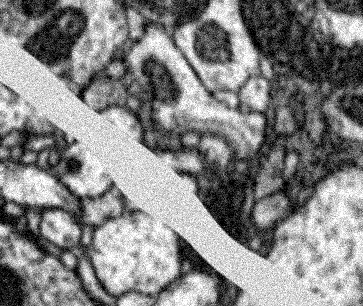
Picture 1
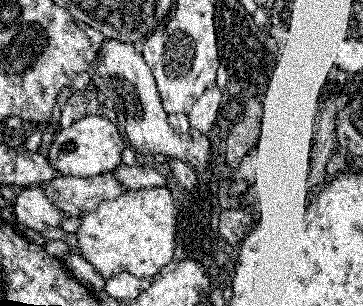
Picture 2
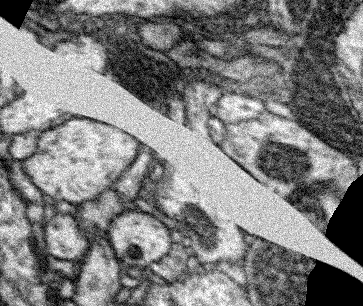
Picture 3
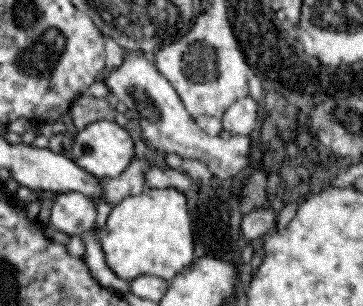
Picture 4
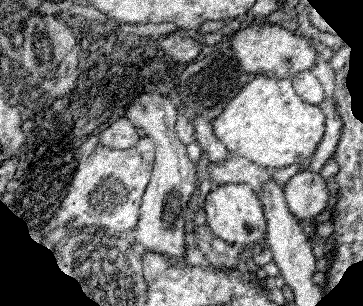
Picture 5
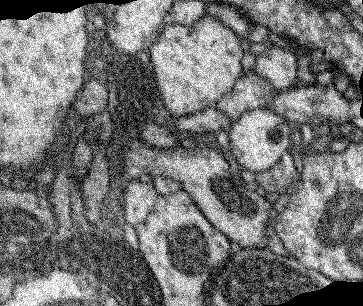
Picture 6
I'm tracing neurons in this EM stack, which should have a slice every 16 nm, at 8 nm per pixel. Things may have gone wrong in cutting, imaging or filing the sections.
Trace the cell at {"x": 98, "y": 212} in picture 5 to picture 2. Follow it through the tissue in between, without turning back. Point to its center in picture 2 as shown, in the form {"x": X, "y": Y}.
{"x": 185, "y": 57}

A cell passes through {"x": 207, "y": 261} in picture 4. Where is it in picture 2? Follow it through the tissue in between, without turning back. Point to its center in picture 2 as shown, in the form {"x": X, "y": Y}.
{"x": 175, "y": 288}

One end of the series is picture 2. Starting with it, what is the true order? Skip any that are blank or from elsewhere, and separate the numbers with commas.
2, 6, 3, 1, 4, 5

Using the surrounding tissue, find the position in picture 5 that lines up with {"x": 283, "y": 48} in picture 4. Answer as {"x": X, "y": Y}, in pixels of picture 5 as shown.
{"x": 38, "y": 154}

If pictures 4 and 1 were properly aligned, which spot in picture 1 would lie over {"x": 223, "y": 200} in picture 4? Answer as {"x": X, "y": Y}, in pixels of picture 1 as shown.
{"x": 236, "y": 186}

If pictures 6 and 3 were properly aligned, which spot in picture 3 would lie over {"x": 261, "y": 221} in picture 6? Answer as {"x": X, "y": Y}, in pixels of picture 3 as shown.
{"x": 217, "y": 257}

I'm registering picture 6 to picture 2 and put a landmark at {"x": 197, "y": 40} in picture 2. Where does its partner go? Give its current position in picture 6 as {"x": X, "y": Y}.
{"x": 172, "y": 268}

